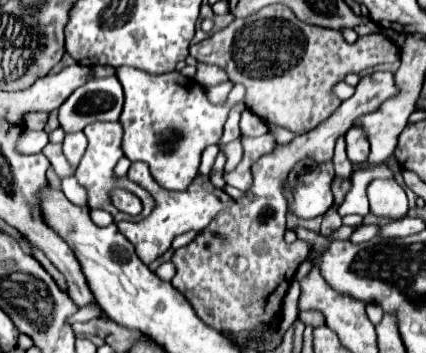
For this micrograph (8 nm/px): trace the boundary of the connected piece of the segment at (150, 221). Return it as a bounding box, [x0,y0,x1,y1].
[118,162,234,264]

